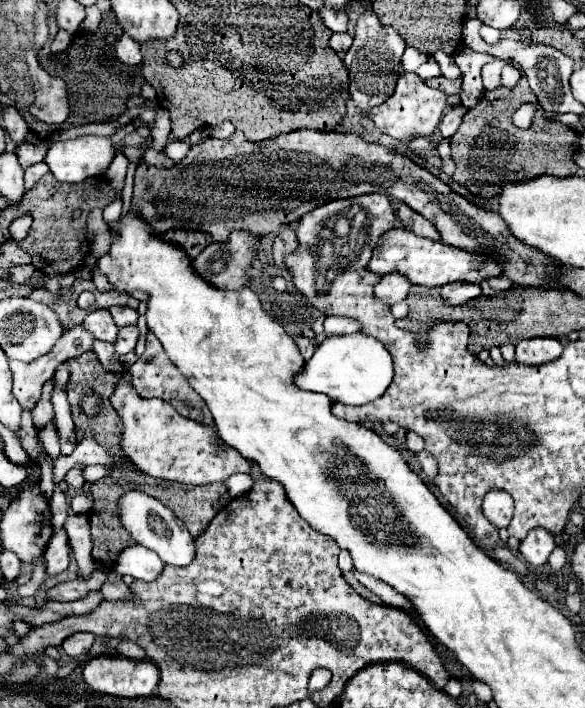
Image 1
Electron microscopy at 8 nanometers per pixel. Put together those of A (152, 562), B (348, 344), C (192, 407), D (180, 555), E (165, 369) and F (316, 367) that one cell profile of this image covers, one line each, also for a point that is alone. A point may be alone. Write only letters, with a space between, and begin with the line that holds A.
A
B F
C E
D

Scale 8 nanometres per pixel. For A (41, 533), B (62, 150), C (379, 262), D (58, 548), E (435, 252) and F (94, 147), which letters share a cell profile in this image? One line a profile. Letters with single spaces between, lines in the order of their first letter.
A
B F
C E
D

